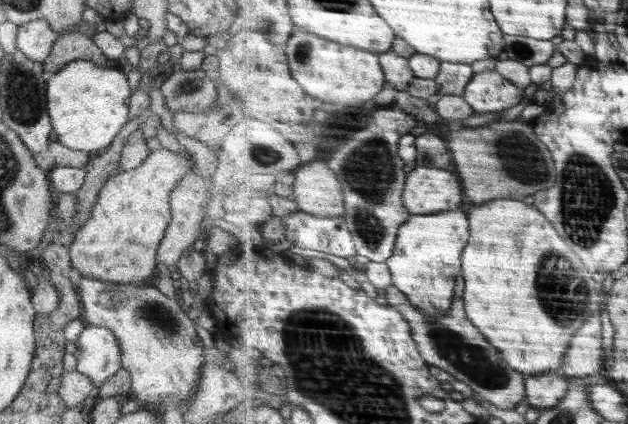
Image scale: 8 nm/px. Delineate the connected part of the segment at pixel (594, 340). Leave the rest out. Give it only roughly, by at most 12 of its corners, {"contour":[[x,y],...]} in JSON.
{"contour":[[602,313],[586,321],[565,356],[568,377],[606,365]]}

